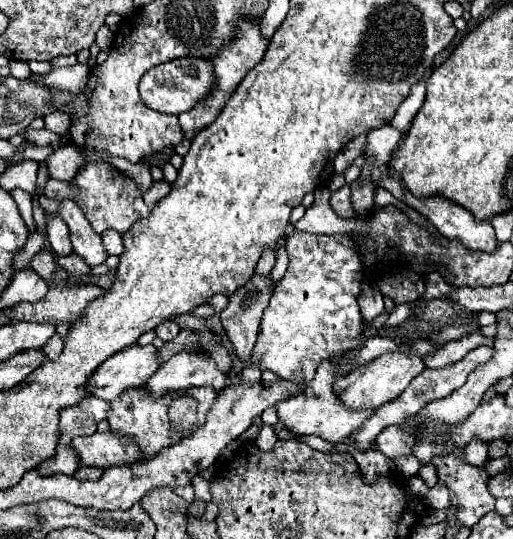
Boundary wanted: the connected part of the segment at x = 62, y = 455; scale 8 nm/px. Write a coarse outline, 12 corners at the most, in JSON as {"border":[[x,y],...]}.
{"border":[[57,444],[57,452],[39,464],[43,476],[73,474],[79,468],[71,446]]}

